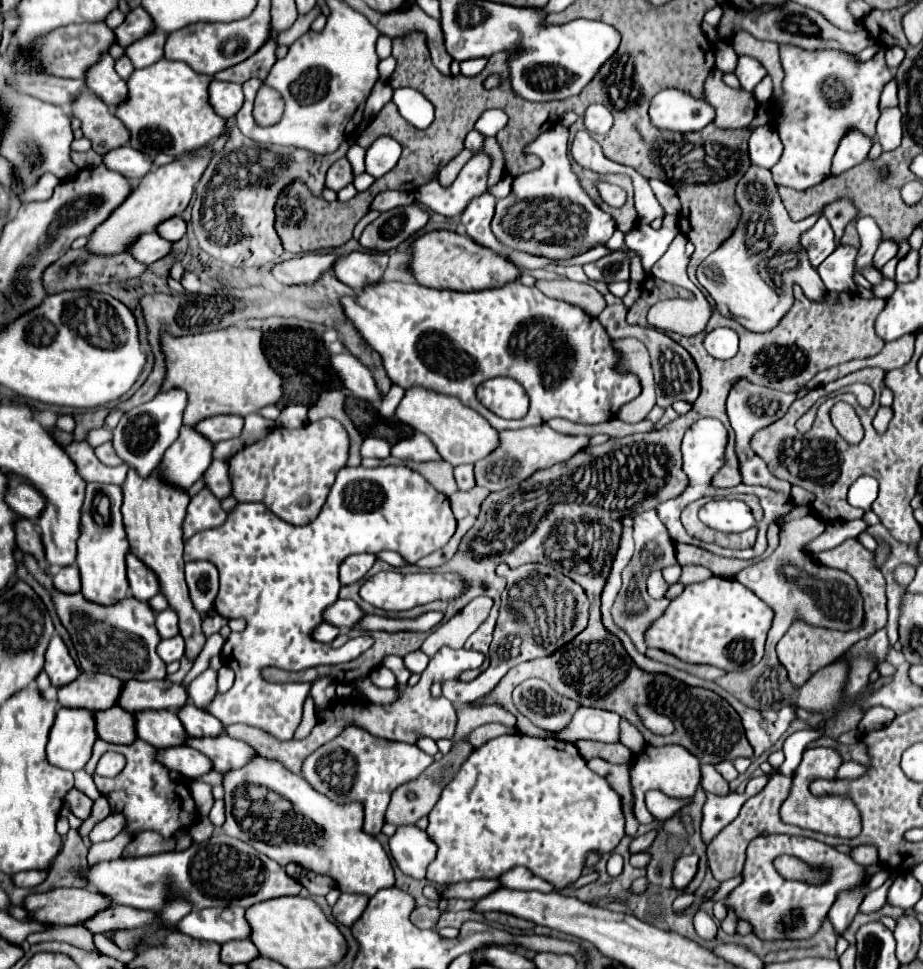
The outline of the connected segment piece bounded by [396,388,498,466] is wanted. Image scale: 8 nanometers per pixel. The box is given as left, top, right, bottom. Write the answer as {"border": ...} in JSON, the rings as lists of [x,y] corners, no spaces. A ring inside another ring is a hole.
{"border":[[[410,388],[396,408],[396,418],[426,434],[436,446],[438,454],[452,466],[476,464],[478,460],[494,452],[494,448],[498,448],[498,430],[494,430],[482,414],[464,406],[454,396],[442,396],[424,388]]]}

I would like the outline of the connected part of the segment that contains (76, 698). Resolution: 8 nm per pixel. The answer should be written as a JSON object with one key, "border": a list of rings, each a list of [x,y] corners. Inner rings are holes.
{"border":[[[82,672],[74,682],[58,690],[58,702],[66,708],[88,708],[106,710],[118,704],[118,692],[122,692],[124,680],[108,676]]]}

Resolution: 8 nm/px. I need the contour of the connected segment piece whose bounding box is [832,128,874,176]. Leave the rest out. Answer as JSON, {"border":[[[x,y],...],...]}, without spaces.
{"border":[[[850,128],[850,132],[846,132],[846,136],[840,140],[840,146],[832,160],[832,174],[838,176],[858,166],[862,160],[866,160],[872,144],[874,144],[874,138],[862,136],[862,132],[858,132],[856,128]]]}

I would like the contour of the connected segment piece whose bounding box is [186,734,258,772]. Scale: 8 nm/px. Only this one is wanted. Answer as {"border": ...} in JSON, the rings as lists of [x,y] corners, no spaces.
{"border":[[[220,734],[216,738],[190,738],[186,740],[188,746],[200,750],[202,754],[210,756],[214,762],[214,770],[230,772],[230,768],[242,768],[242,764],[250,764],[254,760],[256,750],[242,740],[234,740],[228,734]]]}

